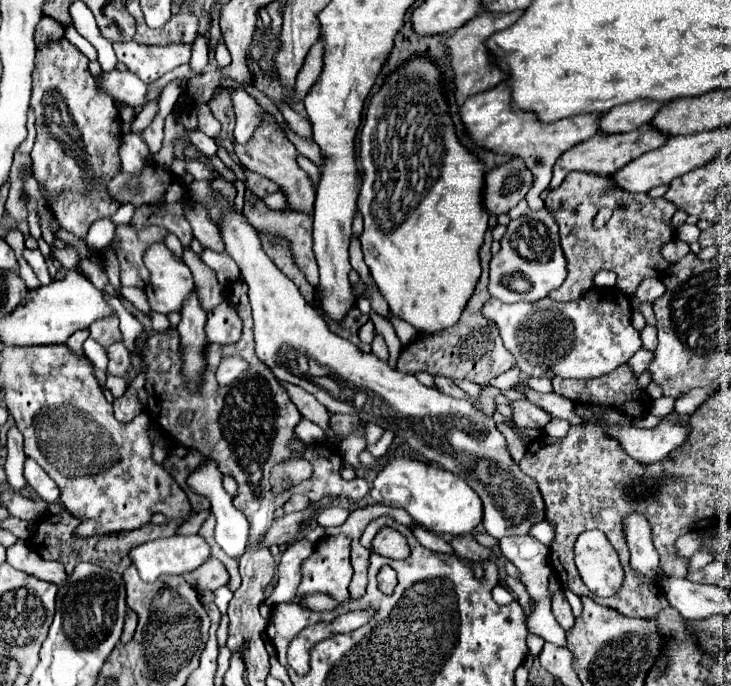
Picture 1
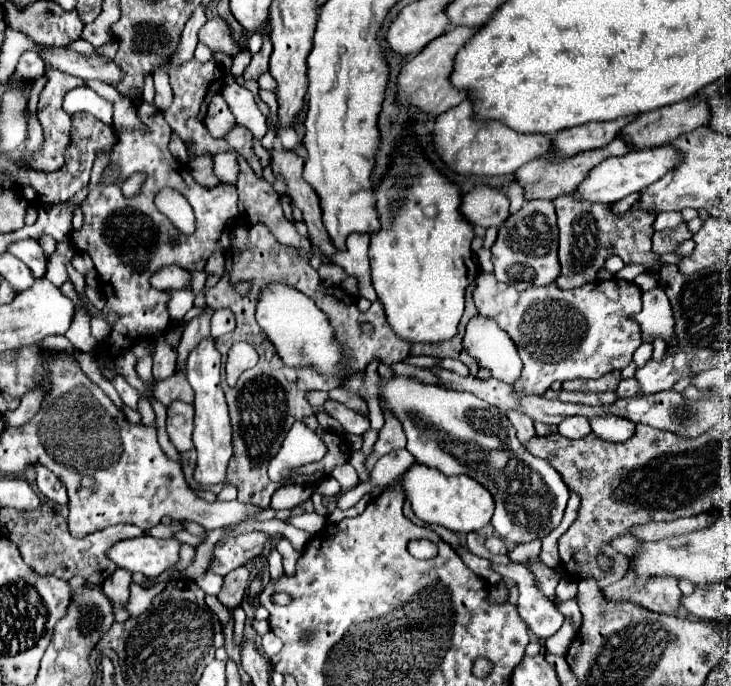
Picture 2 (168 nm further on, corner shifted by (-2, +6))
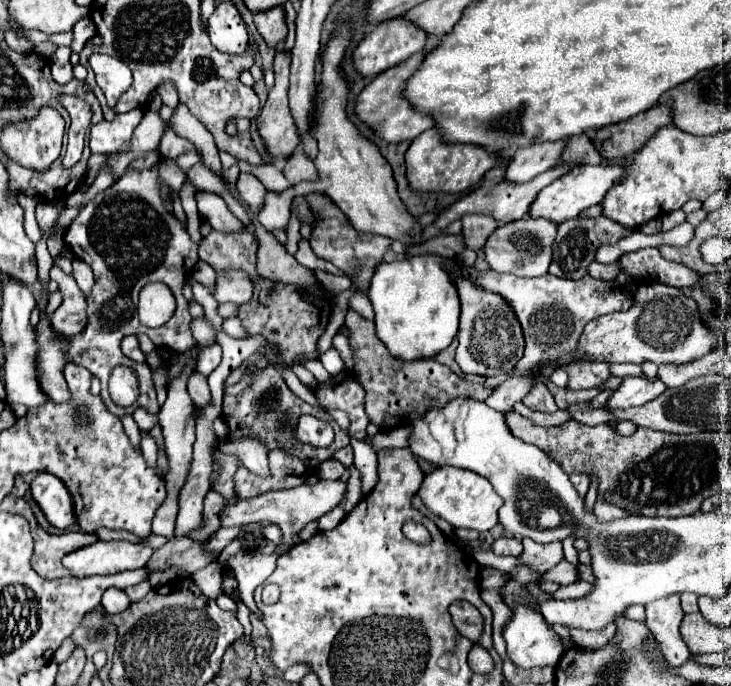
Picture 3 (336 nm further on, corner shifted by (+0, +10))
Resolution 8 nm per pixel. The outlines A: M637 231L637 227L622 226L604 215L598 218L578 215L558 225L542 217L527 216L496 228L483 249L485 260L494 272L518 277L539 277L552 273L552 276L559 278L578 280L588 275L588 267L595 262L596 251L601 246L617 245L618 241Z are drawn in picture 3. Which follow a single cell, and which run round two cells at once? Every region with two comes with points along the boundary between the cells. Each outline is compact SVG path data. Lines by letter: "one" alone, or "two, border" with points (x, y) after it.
A: two, border (557, 225), (555, 238), (551, 243), (551, 261), (547, 269), (548, 272)

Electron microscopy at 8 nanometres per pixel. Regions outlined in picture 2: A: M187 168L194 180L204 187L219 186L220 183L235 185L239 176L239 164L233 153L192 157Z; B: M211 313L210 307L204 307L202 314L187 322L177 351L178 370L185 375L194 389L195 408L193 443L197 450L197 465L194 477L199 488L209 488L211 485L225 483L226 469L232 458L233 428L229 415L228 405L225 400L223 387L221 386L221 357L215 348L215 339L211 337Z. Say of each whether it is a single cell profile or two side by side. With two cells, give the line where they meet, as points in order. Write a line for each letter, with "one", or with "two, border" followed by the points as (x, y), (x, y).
A: two, border (213, 157), (213, 172), (221, 182)
B: two, border (210, 337), (206, 336), (189, 352), (185, 363), (185, 375)

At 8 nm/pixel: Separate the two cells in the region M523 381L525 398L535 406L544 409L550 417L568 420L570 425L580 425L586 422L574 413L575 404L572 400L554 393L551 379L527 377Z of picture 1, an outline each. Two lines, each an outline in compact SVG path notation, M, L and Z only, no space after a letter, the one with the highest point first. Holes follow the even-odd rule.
M527 377L524 378L525 385L532 388L535 392L548 393L553 391L551 379L546 377Z
M525 385L524 394L529 402L544 409L544 412L548 413L550 417L568 420L570 425L580 425L586 422L574 413L575 404L572 403L572 400L559 396L554 391L535 392L528 385Z

